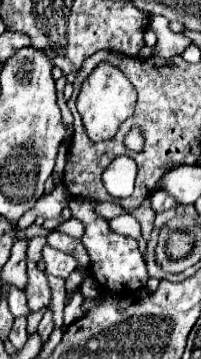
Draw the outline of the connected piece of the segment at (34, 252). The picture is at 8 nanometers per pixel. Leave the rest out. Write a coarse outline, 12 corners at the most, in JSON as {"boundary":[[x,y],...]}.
{"boundary":[[46,236],[30,240],[28,260],[42,260]]}

